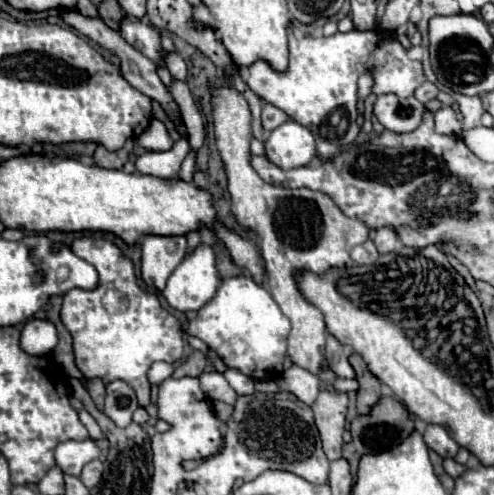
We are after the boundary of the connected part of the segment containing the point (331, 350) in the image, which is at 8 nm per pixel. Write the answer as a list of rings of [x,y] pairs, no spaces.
[[[327,336],[327,362],[339,378],[355,378],[355,372],[347,362],[343,344],[339,344],[339,340],[333,336]]]

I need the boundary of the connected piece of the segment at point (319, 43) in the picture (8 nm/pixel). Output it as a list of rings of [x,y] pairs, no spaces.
[[[293,26],[289,28],[289,70],[281,74],[281,72],[275,72],[267,62],[259,60],[249,68],[245,82],[265,102],[281,108],[291,120],[309,128],[311,134],[317,138],[317,156],[327,162],[327,160],[335,158],[335,155],[340,152],[341,145],[352,144],[359,134],[359,126],[355,122],[355,118],[357,118],[355,104],[357,104],[357,78],[363,72],[373,74],[372,92],[378,92],[378,96],[388,93],[397,96],[411,96],[415,92],[415,88],[425,82],[421,62],[413,62],[407,56],[407,50],[391,34],[383,36],[377,30],[373,30],[373,32],[351,30],[347,34],[337,32],[329,38],[313,38],[313,36],[299,34]]]

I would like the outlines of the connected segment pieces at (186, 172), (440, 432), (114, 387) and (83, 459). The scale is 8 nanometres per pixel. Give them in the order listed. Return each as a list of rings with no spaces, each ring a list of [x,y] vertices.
[[[189,150],[187,158],[183,160],[181,172],[179,172],[179,178],[181,178],[181,180],[193,180],[193,172],[195,172],[195,156],[197,156],[197,152],[195,152],[195,150]]]
[[[427,424],[425,432],[423,432],[425,444],[435,450],[441,458],[455,458],[459,444],[449,436],[449,432],[443,426],[435,426],[435,424]]]
[[[113,380],[107,384],[107,396],[105,396],[105,414],[119,426],[125,428],[131,424],[133,412],[139,408],[137,396],[133,394],[133,388],[125,380]]]
[[[83,440],[83,442],[61,442],[55,448],[55,462],[63,470],[63,474],[69,476],[79,476],[83,466],[89,464],[99,456],[99,446],[93,440]]]

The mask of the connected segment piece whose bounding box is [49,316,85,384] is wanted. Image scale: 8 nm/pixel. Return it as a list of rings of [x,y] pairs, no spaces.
[[[49,316],[49,320],[55,324],[55,328],[57,328],[57,332],[59,332],[59,344],[57,344],[57,348],[53,350],[55,360],[63,366],[63,370],[65,370],[67,376],[77,378],[77,380],[81,380],[81,382],[85,384],[85,378],[83,378],[83,374],[77,370],[75,360],[73,360],[73,348],[71,348],[71,334],[69,334],[69,330],[65,330],[65,326],[63,326],[63,322],[61,322],[59,316]]]

